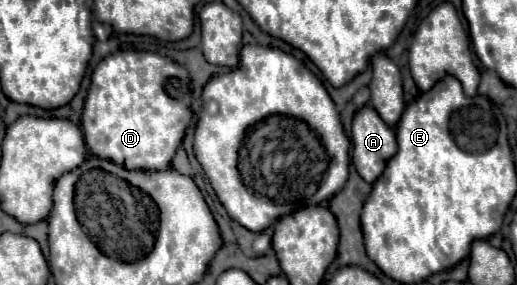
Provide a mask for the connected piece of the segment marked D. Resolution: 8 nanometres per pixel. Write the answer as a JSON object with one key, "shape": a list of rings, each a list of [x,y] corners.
{"shape":[[[120,50],[94,68],[82,112],[84,140],[94,156],[114,160],[128,170],[164,170],[190,120],[188,70],[174,60],[168,66],[168,58],[150,51]]]}

